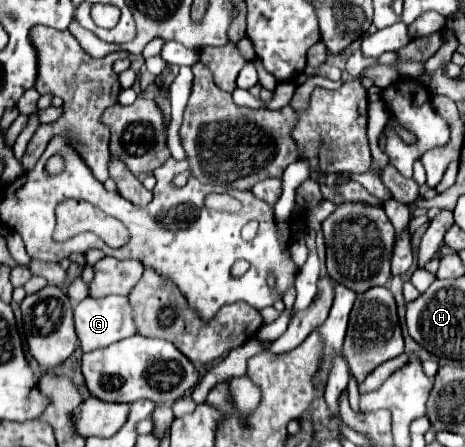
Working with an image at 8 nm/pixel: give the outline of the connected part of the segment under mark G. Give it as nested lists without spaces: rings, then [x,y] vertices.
[[[108,295],[108,297],[86,297],[80,301],[74,309],[74,321],[76,321],[76,333],[80,339],[82,351],[94,351],[100,347],[108,347],[120,339],[126,339],[136,333],[136,323],[132,317],[132,307],[128,297],[122,295]]]

